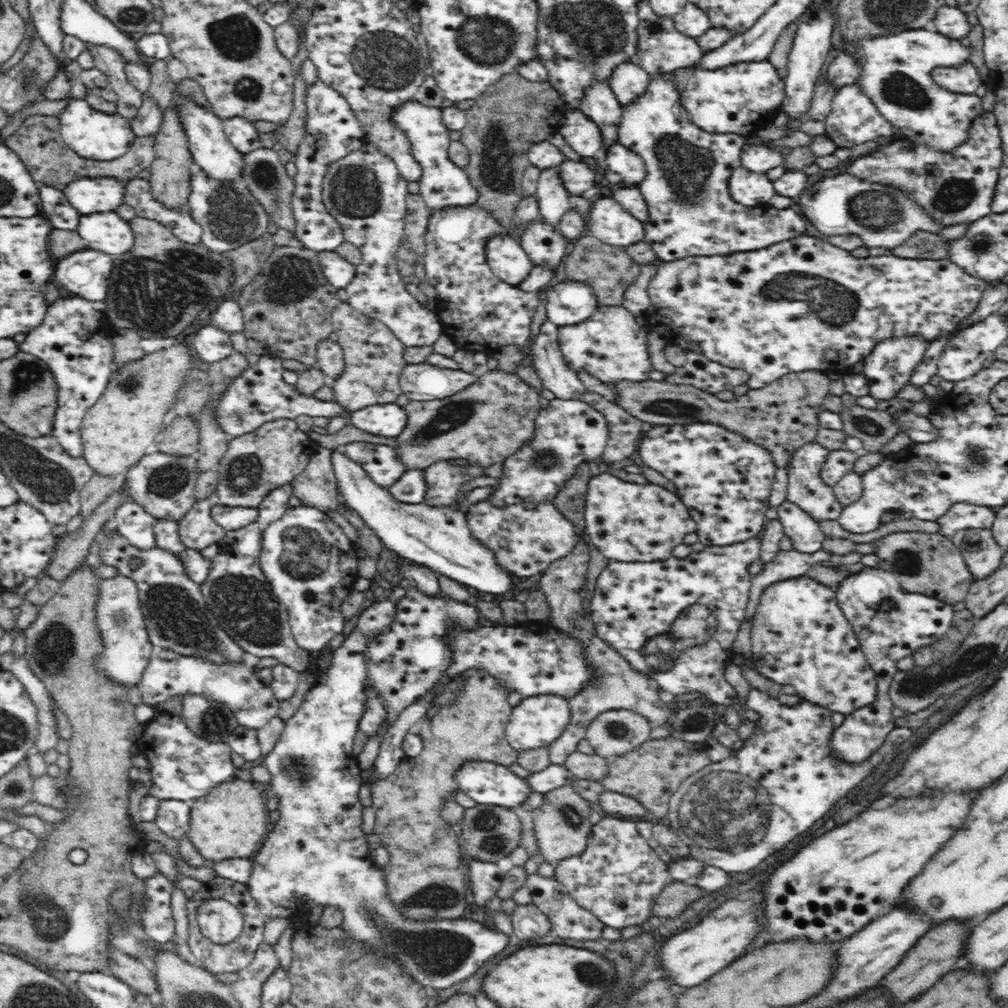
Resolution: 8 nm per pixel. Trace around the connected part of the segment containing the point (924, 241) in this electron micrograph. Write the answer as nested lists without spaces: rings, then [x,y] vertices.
[[[916,232],[896,249],[890,249],[887,253],[902,258],[946,259],[946,254],[948,254],[946,251],[947,242],[934,233]]]

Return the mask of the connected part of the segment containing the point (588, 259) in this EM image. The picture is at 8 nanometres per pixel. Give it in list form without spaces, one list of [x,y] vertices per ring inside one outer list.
[[[589,233],[572,241],[569,251],[562,259],[560,271],[561,277],[590,284],[599,306],[623,306],[624,293],[640,273],[641,265],[628,255],[625,247],[604,244]]]

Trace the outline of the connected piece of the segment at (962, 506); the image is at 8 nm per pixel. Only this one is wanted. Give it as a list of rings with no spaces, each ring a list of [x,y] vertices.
[[[956,503],[938,520],[936,533],[951,539],[958,532],[969,529],[991,528],[995,510],[991,507],[978,506],[970,503]]]

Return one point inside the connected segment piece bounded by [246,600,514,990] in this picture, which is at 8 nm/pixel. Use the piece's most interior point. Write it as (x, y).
(306, 860)

